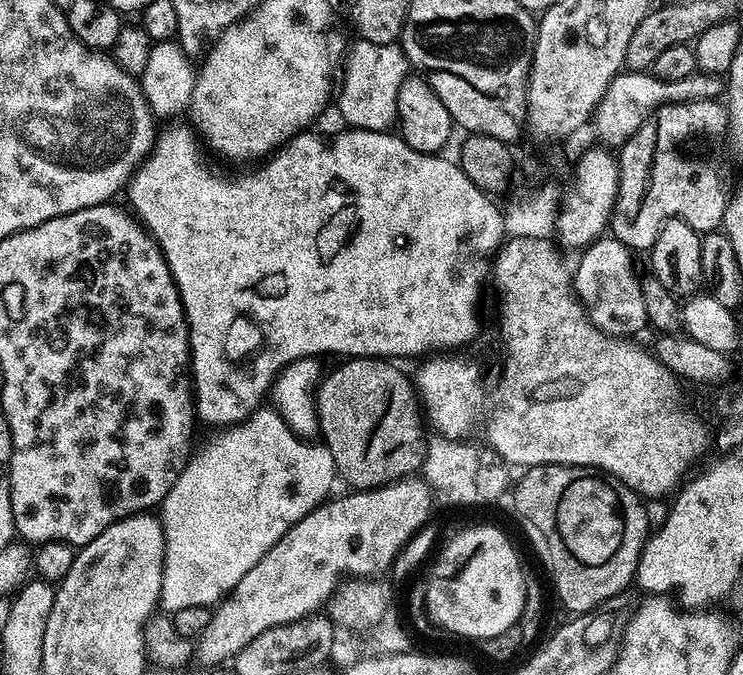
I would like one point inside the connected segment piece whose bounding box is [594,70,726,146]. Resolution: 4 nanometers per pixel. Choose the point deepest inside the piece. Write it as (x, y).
(632, 96)

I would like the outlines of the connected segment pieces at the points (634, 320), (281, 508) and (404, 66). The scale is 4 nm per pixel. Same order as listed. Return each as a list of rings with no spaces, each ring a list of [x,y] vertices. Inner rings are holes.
[[[601,238],[589,245],[579,253],[580,261],[574,264],[574,291],[576,299],[588,313],[588,321],[591,322],[599,332],[611,338],[632,338],[635,332],[646,328],[646,305],[642,303],[642,290],[640,289],[641,279],[636,276],[632,269],[633,253],[621,240],[615,238]]]
[[[261,406],[244,421],[243,424],[229,427],[222,436],[218,437],[214,444],[208,445],[202,452],[189,459],[188,465],[178,474],[178,482],[170,486],[170,494],[166,494],[164,501],[158,505],[160,524],[164,527],[164,574],[162,576],[162,590],[160,591],[159,607],[165,613],[171,614],[182,610],[182,606],[194,606],[195,604],[215,605],[231,592],[242,578],[246,578],[246,570],[250,570],[264,557],[266,550],[290,530],[290,526],[297,524],[331,495],[331,488],[336,483],[335,468],[333,466],[333,455],[329,448],[322,442],[316,442],[301,438],[291,425],[284,420],[283,416],[272,406]]]
[[[358,40],[351,45],[356,51],[354,60],[346,60],[344,84],[338,98],[338,108],[346,124],[355,128],[370,129],[372,132],[391,129],[397,118],[397,98],[402,82],[409,75],[410,65],[402,47],[395,44],[372,43]]]

